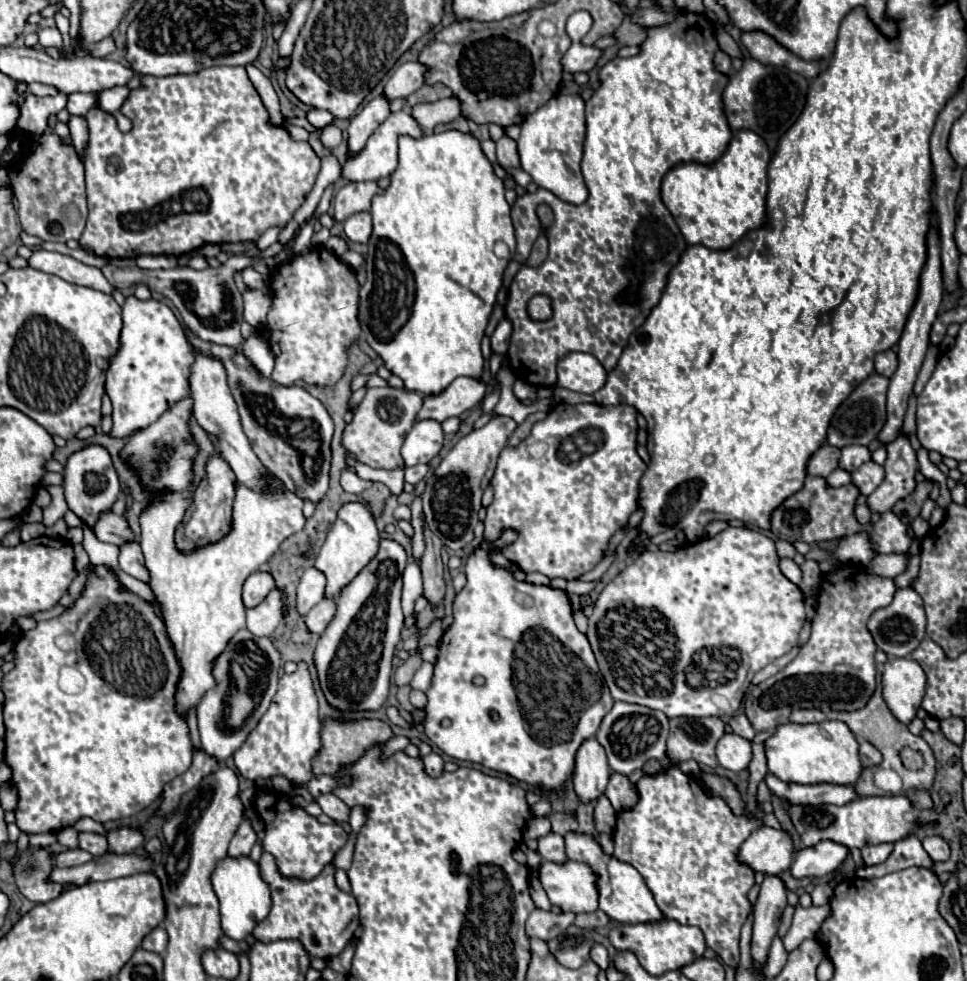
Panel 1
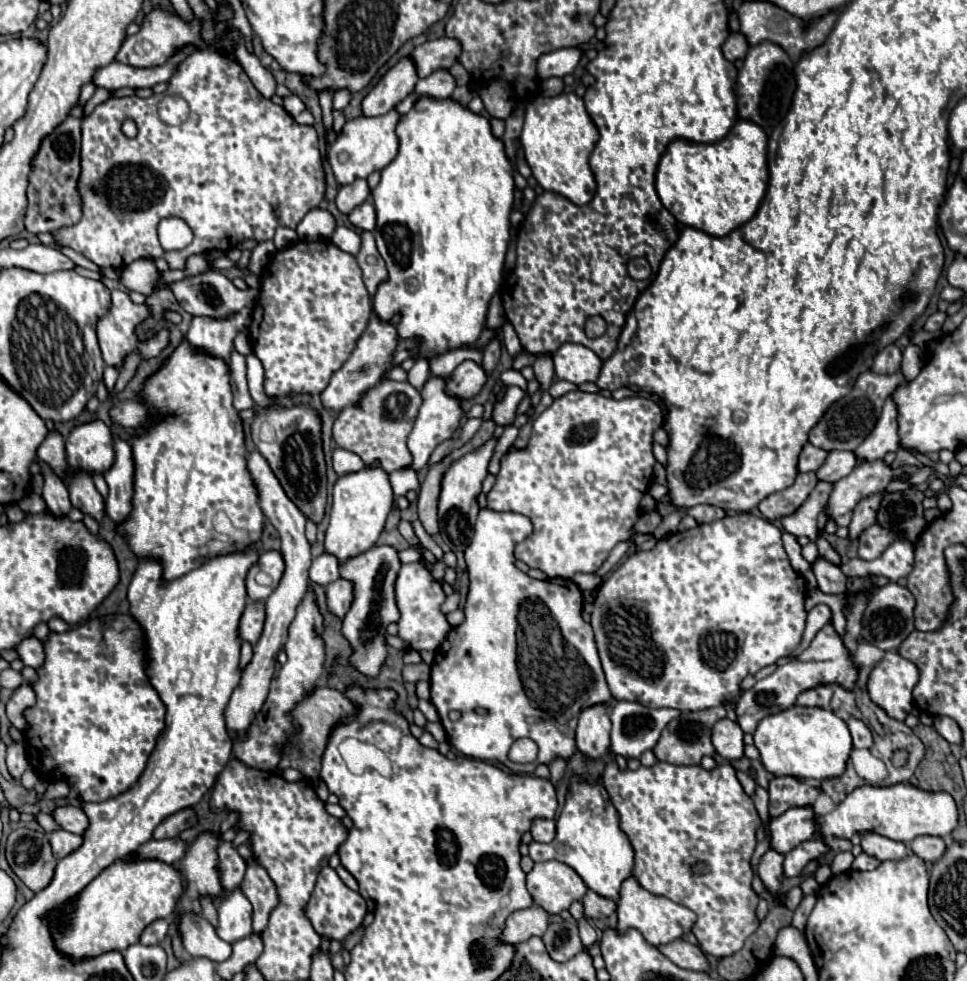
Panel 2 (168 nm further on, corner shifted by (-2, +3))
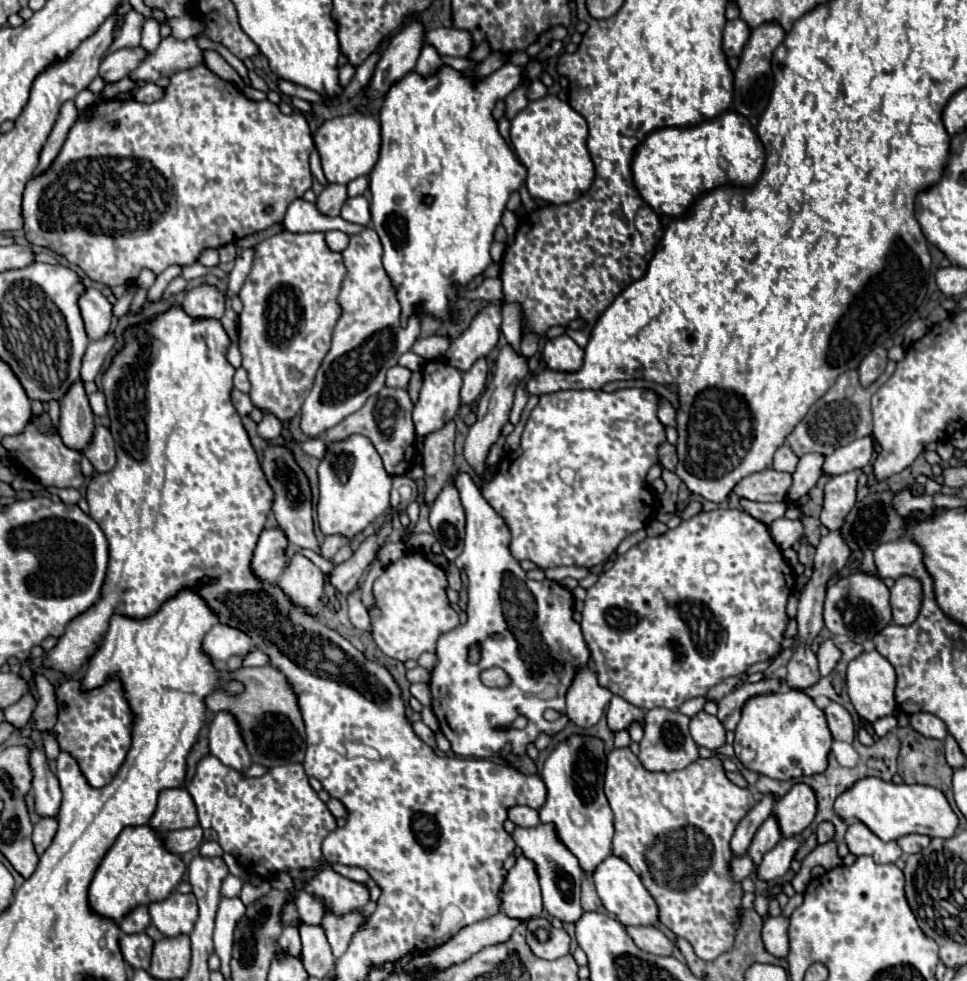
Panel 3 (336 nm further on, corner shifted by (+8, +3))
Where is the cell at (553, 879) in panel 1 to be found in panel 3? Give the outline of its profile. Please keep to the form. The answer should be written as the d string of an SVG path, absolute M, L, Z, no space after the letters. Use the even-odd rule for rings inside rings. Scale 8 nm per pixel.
M519 856L515 866L507 870L503 886L499 890L501 910L509 918L529 920L541 914L541 890L535 872L535 864L525 856Z

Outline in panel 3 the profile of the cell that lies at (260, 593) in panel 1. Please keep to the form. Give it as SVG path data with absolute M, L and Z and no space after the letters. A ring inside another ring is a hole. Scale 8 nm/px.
M267 528L261 532L255 556L253 556L253 572L263 582L277 582L285 568L285 550L289 546L287 536L279 528Z

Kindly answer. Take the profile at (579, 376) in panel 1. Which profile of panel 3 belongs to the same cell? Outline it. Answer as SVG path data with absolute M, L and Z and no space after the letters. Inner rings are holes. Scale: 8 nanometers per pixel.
M561 334L545 342L543 358L551 370L575 372L583 364L583 350L575 344L573 338L569 338L567 334Z

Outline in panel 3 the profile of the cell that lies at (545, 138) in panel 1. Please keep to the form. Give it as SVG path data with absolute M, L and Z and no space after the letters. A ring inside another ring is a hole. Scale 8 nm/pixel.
M557 96L529 102L529 106L511 120L511 144L527 168L525 184L533 198L567 204L589 190L593 162L587 150L587 122Z

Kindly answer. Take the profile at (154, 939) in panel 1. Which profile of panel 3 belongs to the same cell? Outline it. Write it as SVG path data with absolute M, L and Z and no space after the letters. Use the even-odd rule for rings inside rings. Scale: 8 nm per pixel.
M135 906L129 914L123 916L123 920L119 922L119 928L125 934L139 934L139 932L145 932L149 922L151 922L151 916L147 906Z

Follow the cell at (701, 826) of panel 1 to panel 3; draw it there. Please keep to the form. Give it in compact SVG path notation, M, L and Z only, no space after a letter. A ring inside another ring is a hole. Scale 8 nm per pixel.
M627 746L615 748L607 758L605 794L613 810L613 854L627 860L629 866L639 874L643 886L649 890L659 908L659 920L677 936L685 938L693 946L695 954L703 960L715 960L727 952L733 946L743 896L741 886L733 884L731 880L729 840L741 818L755 806L751 790L729 782L717 756L697 758L691 762L691 766L665 774L647 772ZM651 850L655 850L653 864L647 860Z

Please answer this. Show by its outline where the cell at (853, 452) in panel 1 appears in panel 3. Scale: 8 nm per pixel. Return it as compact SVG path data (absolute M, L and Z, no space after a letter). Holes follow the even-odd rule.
M805 454L799 458L797 468L793 472L791 490L787 490L787 498L785 498L787 508L795 508L797 500L815 486L815 482L821 478L823 460L825 458L821 454Z

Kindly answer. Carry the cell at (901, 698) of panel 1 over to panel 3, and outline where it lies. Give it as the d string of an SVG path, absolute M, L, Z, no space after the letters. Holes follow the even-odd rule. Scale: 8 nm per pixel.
M871 650L871 652L863 652L861 656L857 656L855 660L849 662L847 668L847 694L849 700L853 704L853 708L857 710L857 714L869 722L875 722L877 718L889 716L893 714L893 710L897 708L895 704L895 670L891 666L891 662L887 662L887 658L883 658L879 652Z

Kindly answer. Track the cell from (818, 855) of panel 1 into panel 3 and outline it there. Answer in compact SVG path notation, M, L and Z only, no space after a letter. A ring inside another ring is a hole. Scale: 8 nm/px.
M781 838L775 848L771 848L767 854L763 854L761 864L757 864L757 868L755 868L757 878L765 880L765 882L781 880L787 874L797 848L799 848L799 842L795 838Z

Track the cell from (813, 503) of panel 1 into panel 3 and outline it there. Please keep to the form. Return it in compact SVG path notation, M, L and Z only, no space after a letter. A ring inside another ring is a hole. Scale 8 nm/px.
M767 468L749 474L741 482L737 482L733 492L741 498L749 498L755 502L781 502L787 494L789 484L791 484L791 474Z

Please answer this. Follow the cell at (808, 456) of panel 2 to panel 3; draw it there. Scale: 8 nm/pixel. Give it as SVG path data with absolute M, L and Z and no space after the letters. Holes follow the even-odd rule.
M783 444L783 446L779 446L777 448L777 452L775 452L775 456L773 456L773 470L779 470L779 472L793 472L795 470L795 466L797 466L797 456L791 452L791 448L787 446L787 444Z

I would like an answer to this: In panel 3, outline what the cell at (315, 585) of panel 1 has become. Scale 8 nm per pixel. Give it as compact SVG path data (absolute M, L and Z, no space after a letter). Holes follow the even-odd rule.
M335 534L335 536L327 536L325 542L321 544L321 556L331 558L341 546L345 546L345 544L349 544L349 542L351 542L351 538L339 538L339 534Z

